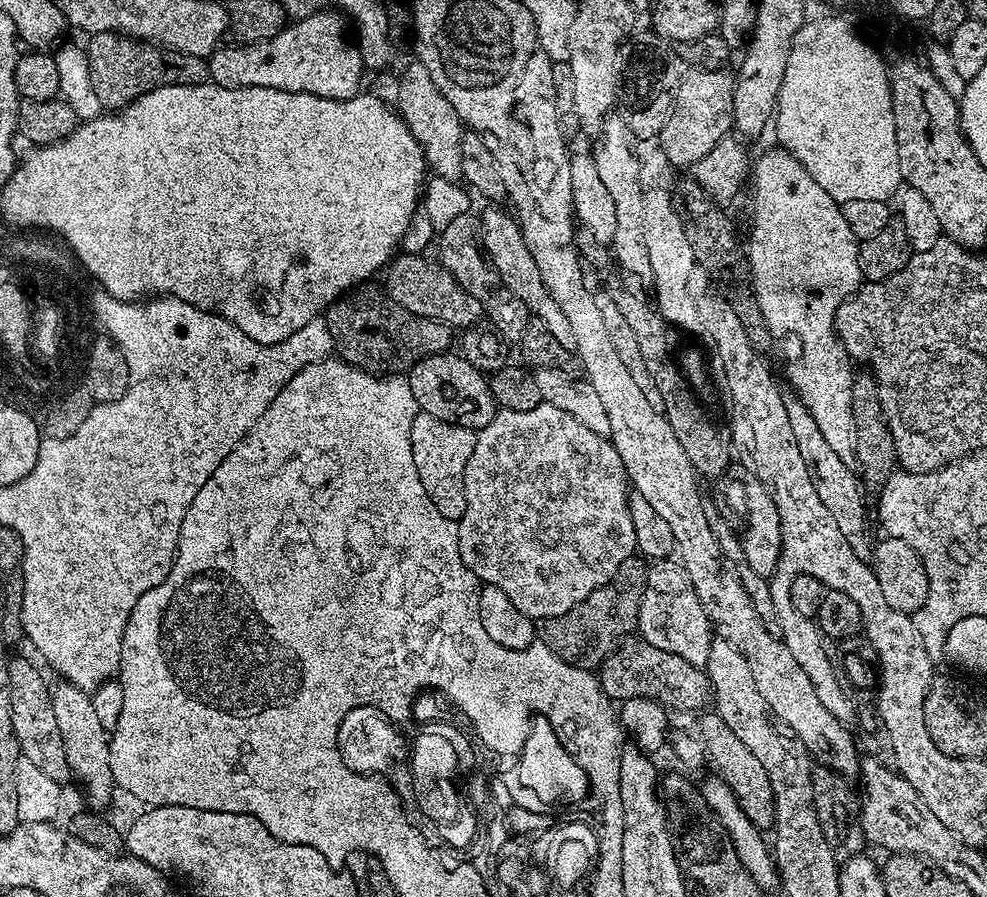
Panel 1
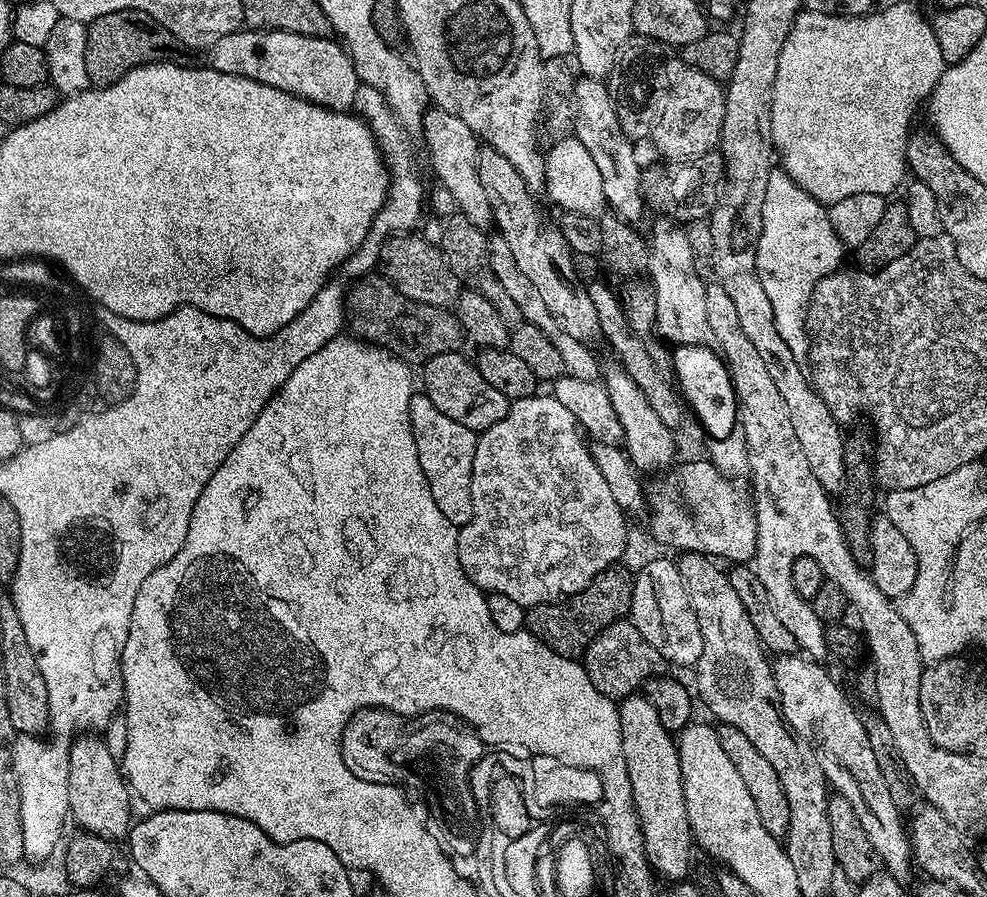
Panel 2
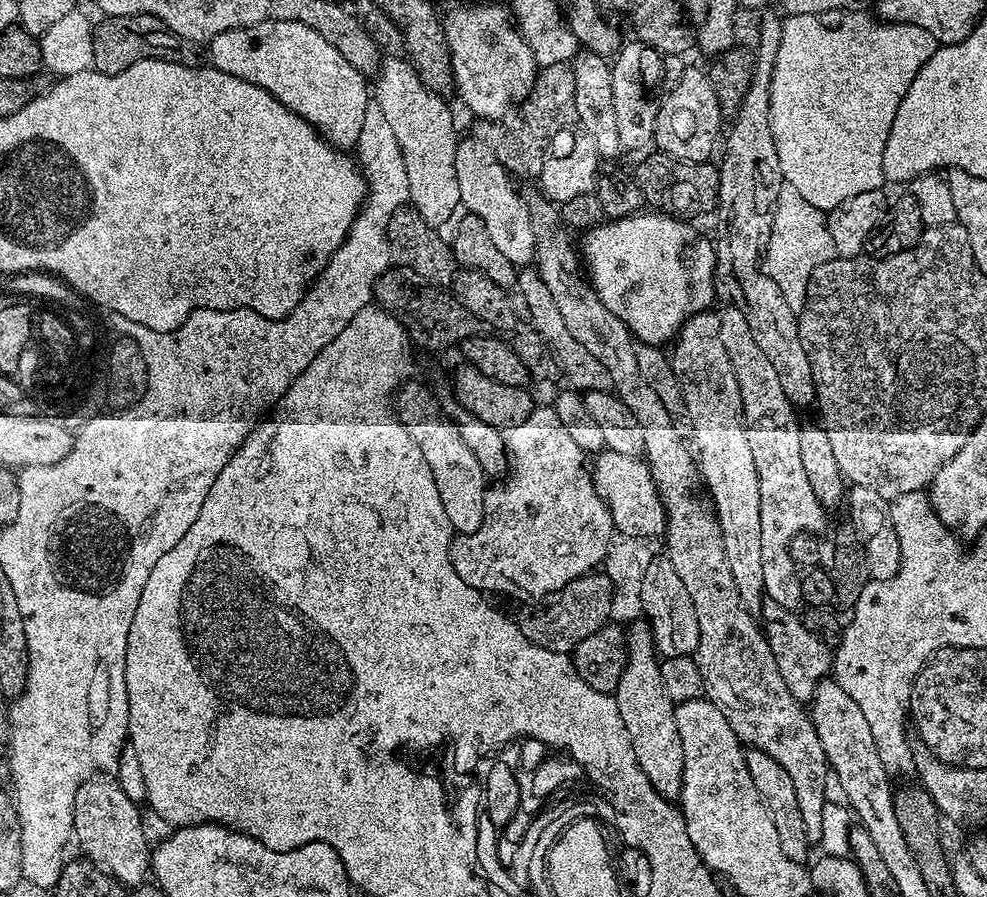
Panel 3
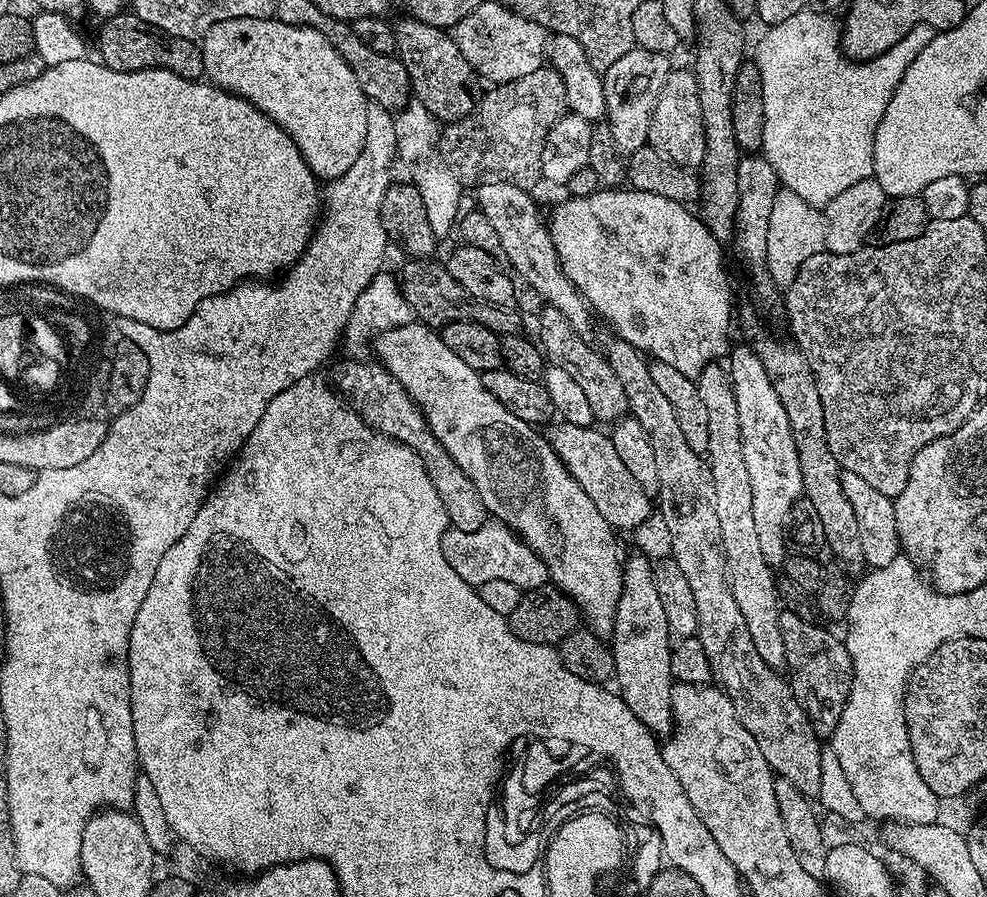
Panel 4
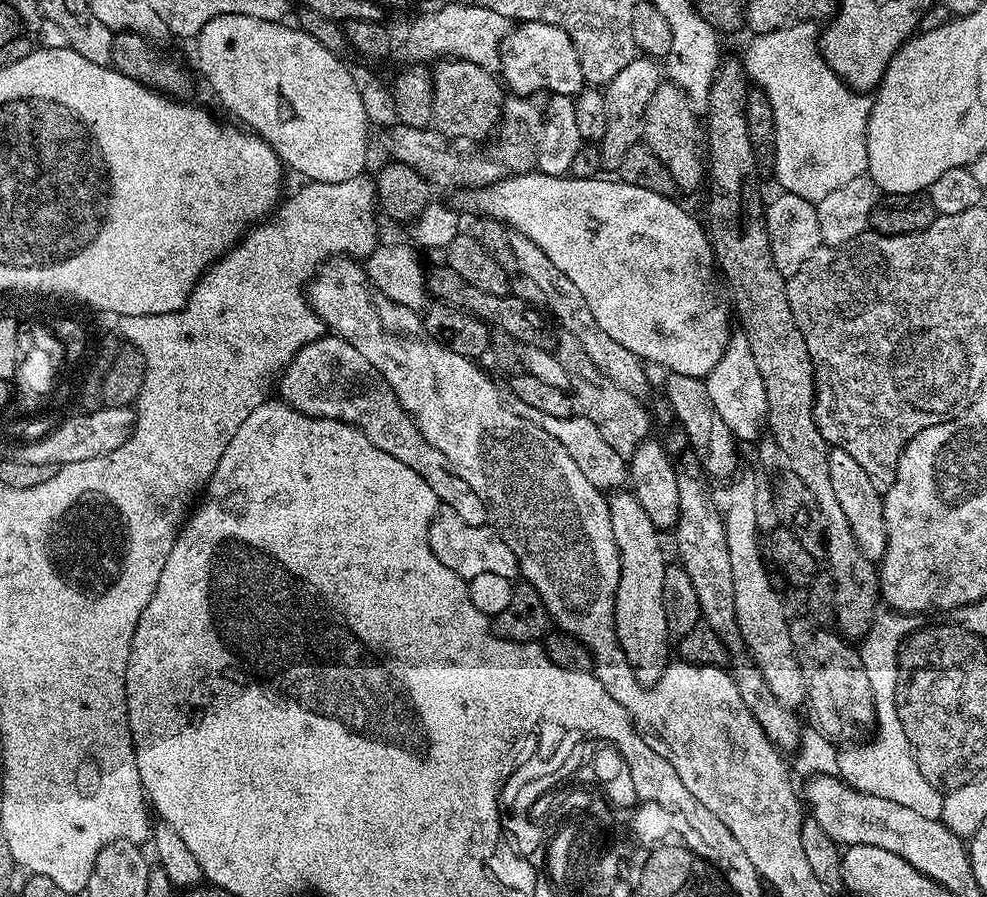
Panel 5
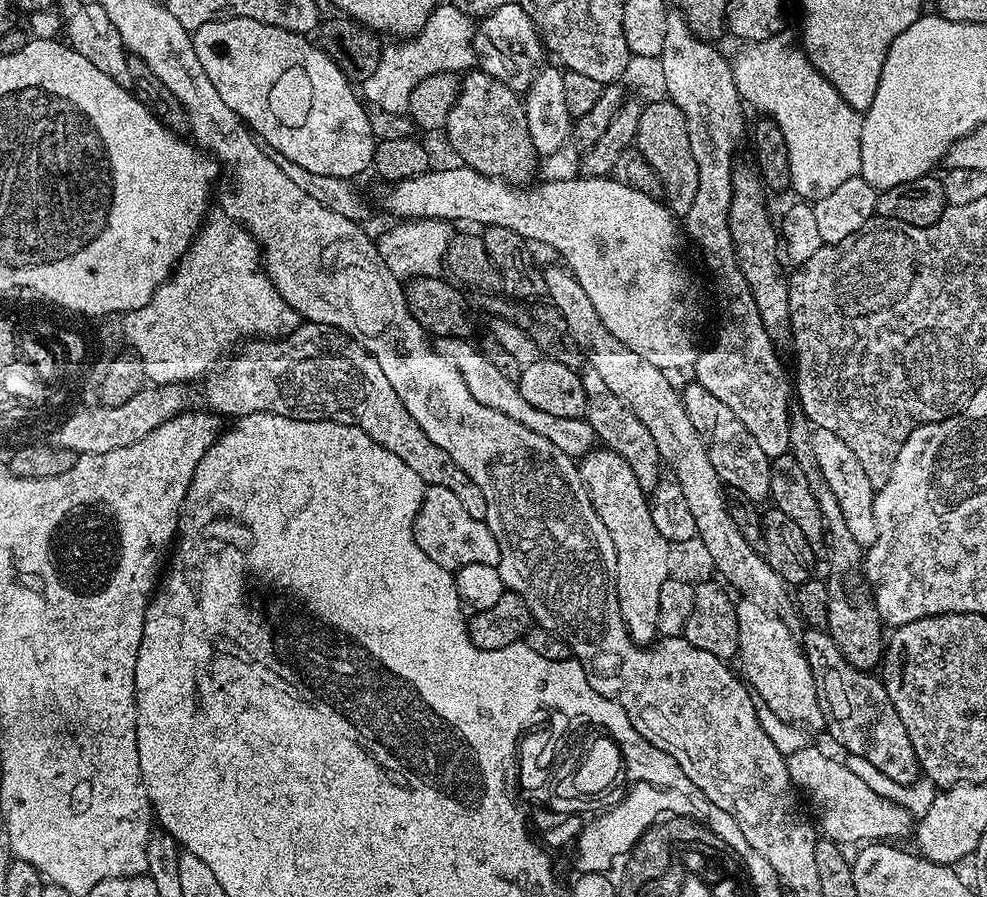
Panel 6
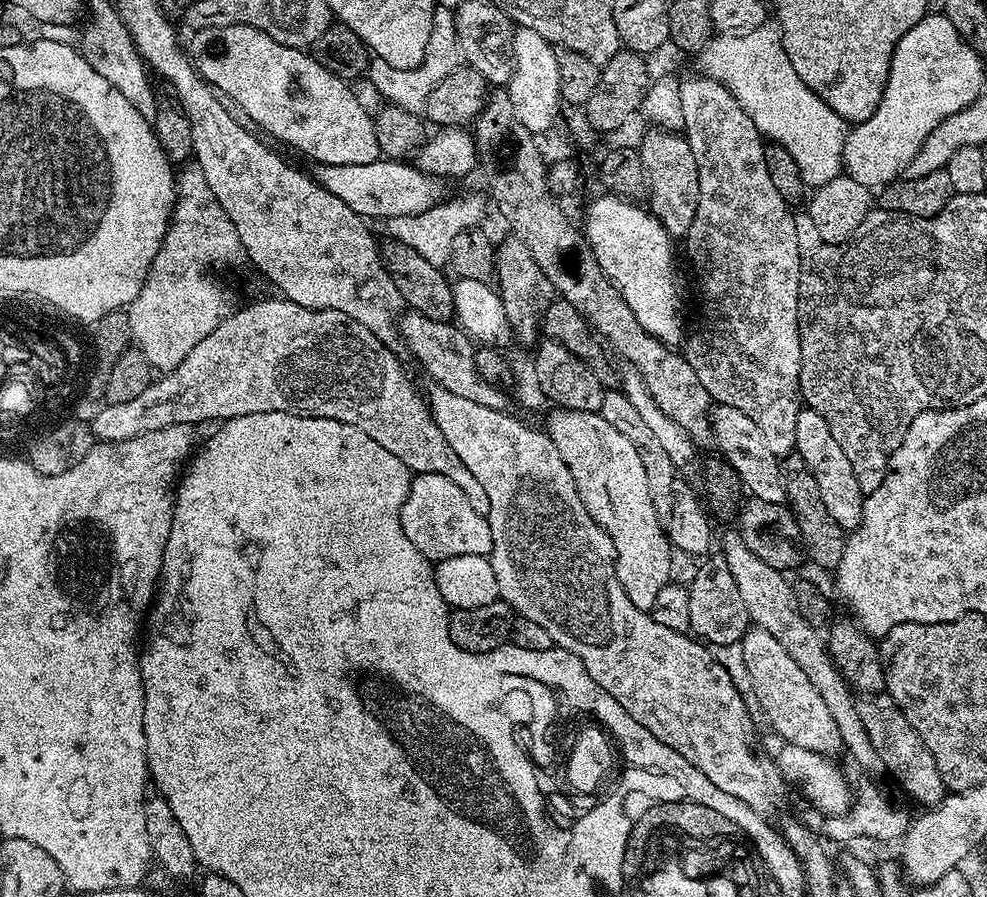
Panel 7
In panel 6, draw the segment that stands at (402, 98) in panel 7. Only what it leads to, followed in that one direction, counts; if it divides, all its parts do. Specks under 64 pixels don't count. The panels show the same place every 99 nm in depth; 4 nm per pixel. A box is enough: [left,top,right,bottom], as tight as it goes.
[362,2,477,113]

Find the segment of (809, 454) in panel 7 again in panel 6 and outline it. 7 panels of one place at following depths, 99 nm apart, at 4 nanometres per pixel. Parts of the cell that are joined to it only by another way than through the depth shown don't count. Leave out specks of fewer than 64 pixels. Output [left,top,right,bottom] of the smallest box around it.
[812,428,878,550]

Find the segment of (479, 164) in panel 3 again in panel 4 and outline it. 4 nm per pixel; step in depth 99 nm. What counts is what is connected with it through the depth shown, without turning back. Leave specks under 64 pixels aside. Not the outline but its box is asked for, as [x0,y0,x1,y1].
[475,178,592,337]

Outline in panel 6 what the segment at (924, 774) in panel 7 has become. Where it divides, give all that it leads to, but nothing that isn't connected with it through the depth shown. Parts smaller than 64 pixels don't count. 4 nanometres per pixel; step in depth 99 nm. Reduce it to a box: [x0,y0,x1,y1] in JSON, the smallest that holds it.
[802,630,922,786]

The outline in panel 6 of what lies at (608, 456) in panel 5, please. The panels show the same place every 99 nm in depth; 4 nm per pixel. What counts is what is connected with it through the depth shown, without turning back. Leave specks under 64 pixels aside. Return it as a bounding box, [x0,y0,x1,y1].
[434,336,597,458]

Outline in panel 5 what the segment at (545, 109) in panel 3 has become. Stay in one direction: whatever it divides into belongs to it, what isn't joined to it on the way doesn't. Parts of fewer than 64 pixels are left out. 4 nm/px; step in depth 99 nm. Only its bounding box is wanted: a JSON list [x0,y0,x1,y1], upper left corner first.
[380,94,545,190]

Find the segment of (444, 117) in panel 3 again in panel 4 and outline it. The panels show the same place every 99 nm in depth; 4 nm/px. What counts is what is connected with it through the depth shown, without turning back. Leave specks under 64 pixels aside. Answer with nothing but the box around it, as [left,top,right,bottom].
[394,102,461,238]

